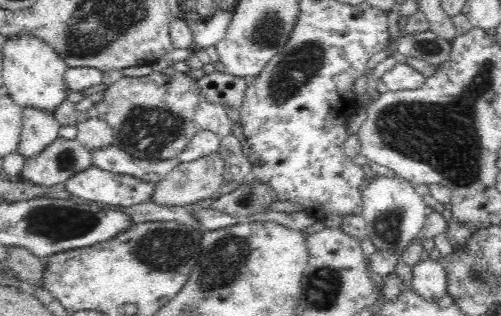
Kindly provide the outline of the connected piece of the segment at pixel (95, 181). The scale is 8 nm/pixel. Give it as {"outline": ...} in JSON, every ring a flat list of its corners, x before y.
{"outline":[[93,165,80,173,77,173,73,178,64,182,67,193,71,196,78,196,83,202,97,202,99,206,130,206,149,200,155,190,155,182,143,182,130,174,115,174,108,170,101,170]]}

